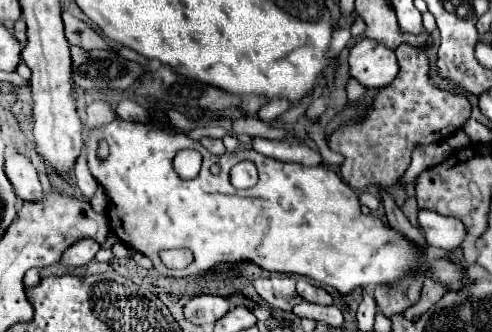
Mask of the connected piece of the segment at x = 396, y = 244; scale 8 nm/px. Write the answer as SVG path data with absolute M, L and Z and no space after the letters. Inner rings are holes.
M116 118L110 124L90 128L86 132L84 150L86 150L86 160L88 160L88 168L92 176L104 188L110 200L108 202L110 232L116 234L126 248L132 248L148 256L160 274L187 278L210 271L220 263L252 262L268 272L302 274L320 284L336 288L340 294L348 294L364 286L392 284L404 278L418 264L428 264L426 274L438 282L448 284L450 288L460 288L462 284L470 282L470 278L466 278L464 266L448 258L430 260L424 252L420 252L414 244L410 244L400 232L382 224L376 216L364 216L360 212L358 194L334 170L282 162L276 158L266 158L254 150L236 150L232 154L214 156L200 142L188 138L186 134L176 132L170 124L156 122L156 120L128 122L128 120ZM100 138L104 138L110 144L110 156L104 162L100 162L96 156L96 146ZM186 148L198 150L204 158L200 174L192 180L182 180L174 172L174 166L172 166L174 156ZM214 158L216 158L216 164L222 166L222 172L218 176L210 174L210 166L214 164ZM244 158L256 164L260 172L260 180L254 188L236 190L228 178L230 160L234 166L236 162L242 162ZM170 248L190 248L194 254L194 262L184 270L166 268L160 260L160 252L170 250Z

